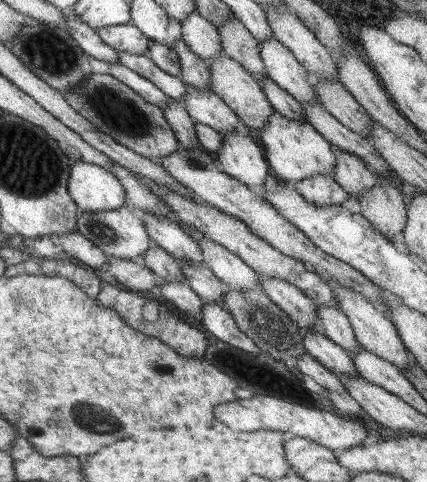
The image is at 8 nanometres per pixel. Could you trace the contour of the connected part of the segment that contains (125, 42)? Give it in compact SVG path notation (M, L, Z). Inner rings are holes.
M120 24L119 26L104 26L96 31L100 39L119 52L129 54L145 54L151 44L150 40L136 26Z

